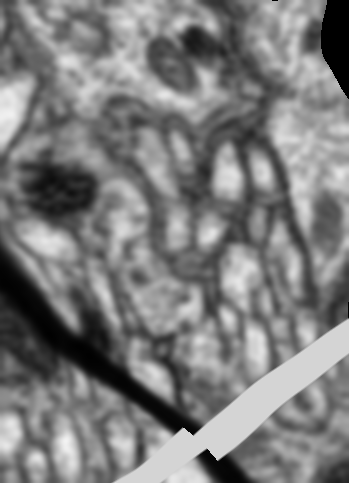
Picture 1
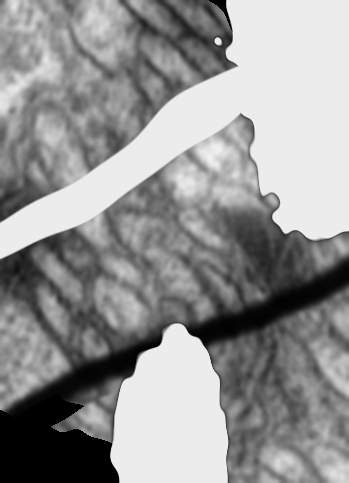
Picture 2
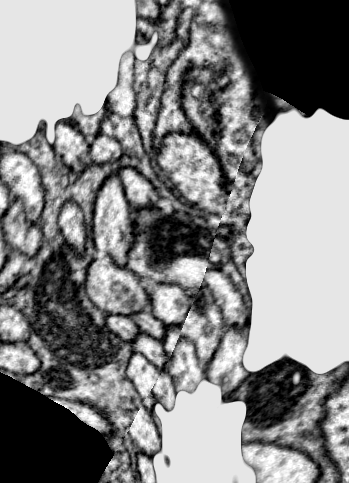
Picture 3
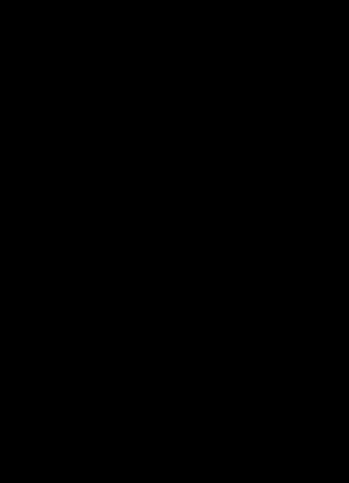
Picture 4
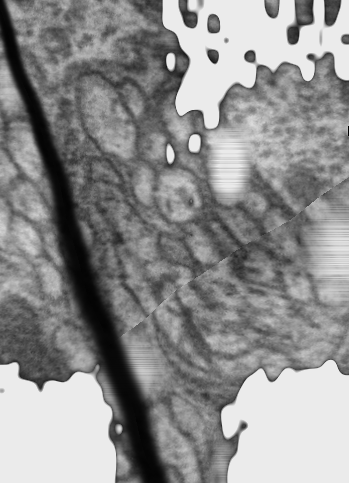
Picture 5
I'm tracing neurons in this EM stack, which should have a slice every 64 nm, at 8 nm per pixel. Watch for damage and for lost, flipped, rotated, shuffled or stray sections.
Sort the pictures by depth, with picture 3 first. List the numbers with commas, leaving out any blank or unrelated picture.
3, 1, 2, 5

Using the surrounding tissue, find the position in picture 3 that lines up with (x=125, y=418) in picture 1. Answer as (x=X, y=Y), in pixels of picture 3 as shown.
(x=92, y=166)

